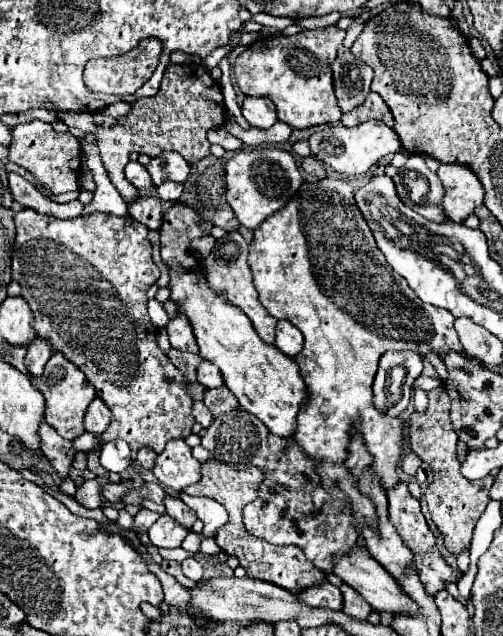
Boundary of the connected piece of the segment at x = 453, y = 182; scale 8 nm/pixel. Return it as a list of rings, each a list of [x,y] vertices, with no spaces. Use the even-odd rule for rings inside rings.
[[[440,164],[438,172],[436,172],[446,188],[444,194],[444,210],[450,216],[450,220],[454,222],[464,222],[468,214],[472,214],[478,206],[484,204],[484,188],[478,180],[478,176],[466,166],[466,164]]]

